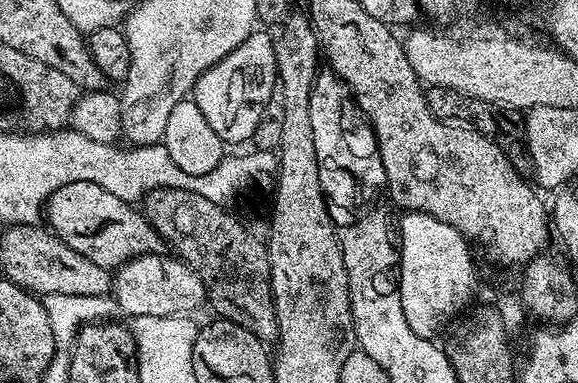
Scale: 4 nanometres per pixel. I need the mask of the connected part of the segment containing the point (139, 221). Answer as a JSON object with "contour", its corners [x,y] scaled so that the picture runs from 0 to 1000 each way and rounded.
{"contour":[[[130,473],[114,478],[114,488],[100,488],[93,509],[87,509],[80,527],[80,580],[81,595],[97,616],[107,621],[114,645],[135,655],[135,666],[149,666],[149,676],[170,687],[170,697],[189,708],[223,681],[228,671],[244,671],[247,661],[273,661],[280,650],[280,621],[270,606],[254,567],[234,533],[215,525],[204,509],[194,509],[170,478],[154,473]]]}

